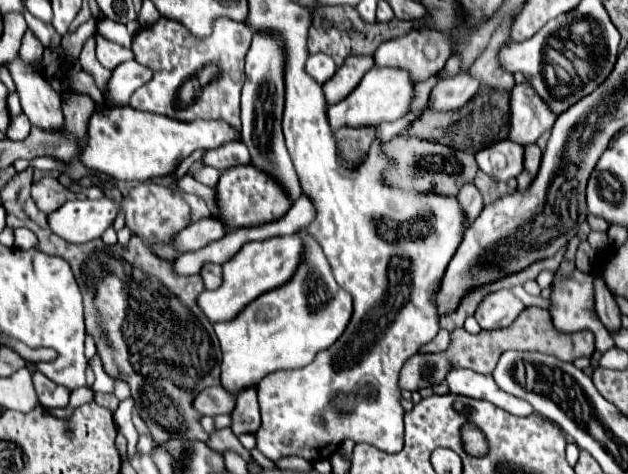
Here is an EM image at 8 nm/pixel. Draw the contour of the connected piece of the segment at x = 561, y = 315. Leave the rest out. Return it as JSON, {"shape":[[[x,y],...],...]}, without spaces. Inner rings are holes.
{"shape":[[[578,269],[574,271],[574,275],[566,281],[556,281],[554,279],[554,291],[550,295],[552,299],[552,323],[556,329],[560,331],[566,331],[566,333],[574,333],[574,331],[580,331],[580,329],[588,329],[596,335],[596,349],[600,353],[608,351],[610,349],[610,337],[608,337],[608,331],[604,329],[604,325],[598,321],[596,313],[594,313],[594,289],[592,289],[592,273],[580,273]]]}

